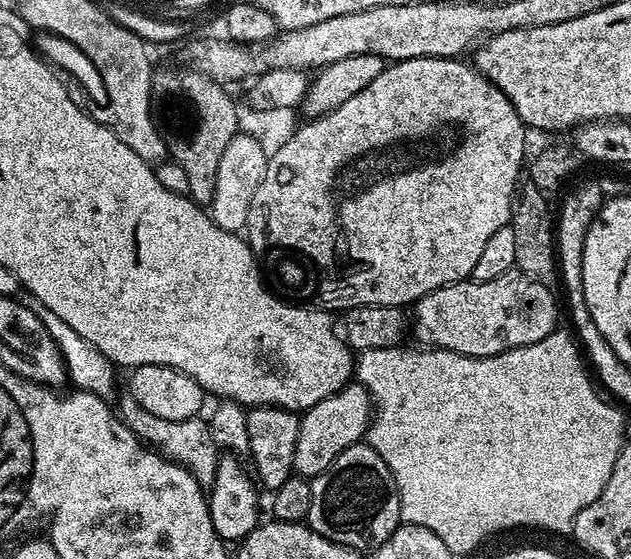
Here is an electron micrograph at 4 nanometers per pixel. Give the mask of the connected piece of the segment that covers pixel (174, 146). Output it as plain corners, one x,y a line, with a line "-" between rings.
189,66
159,70
154,77
152,110
154,122
163,139
169,158
184,169
189,196
199,205
209,205
216,193
216,169
228,141
239,134
238,107
223,84
209,79
202,71

